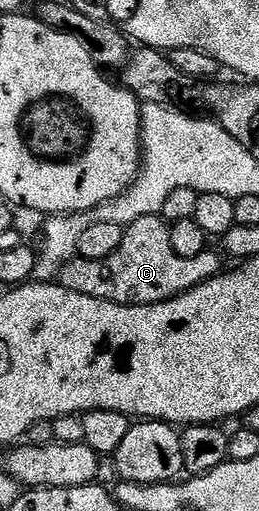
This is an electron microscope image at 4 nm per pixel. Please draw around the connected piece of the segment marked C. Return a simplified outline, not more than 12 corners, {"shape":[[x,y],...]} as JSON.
{"shape":[[161,216],[125,226],[103,261],[75,257],[68,291],[164,303],[223,272],[213,251],[176,255]]}

